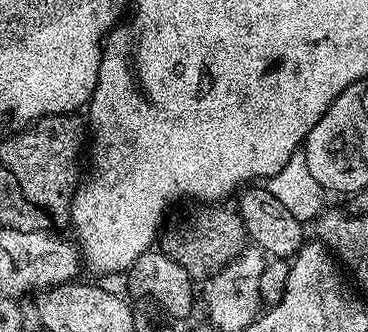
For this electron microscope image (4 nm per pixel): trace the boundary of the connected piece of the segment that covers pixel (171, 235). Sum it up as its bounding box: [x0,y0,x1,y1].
[160,206,248,282]

